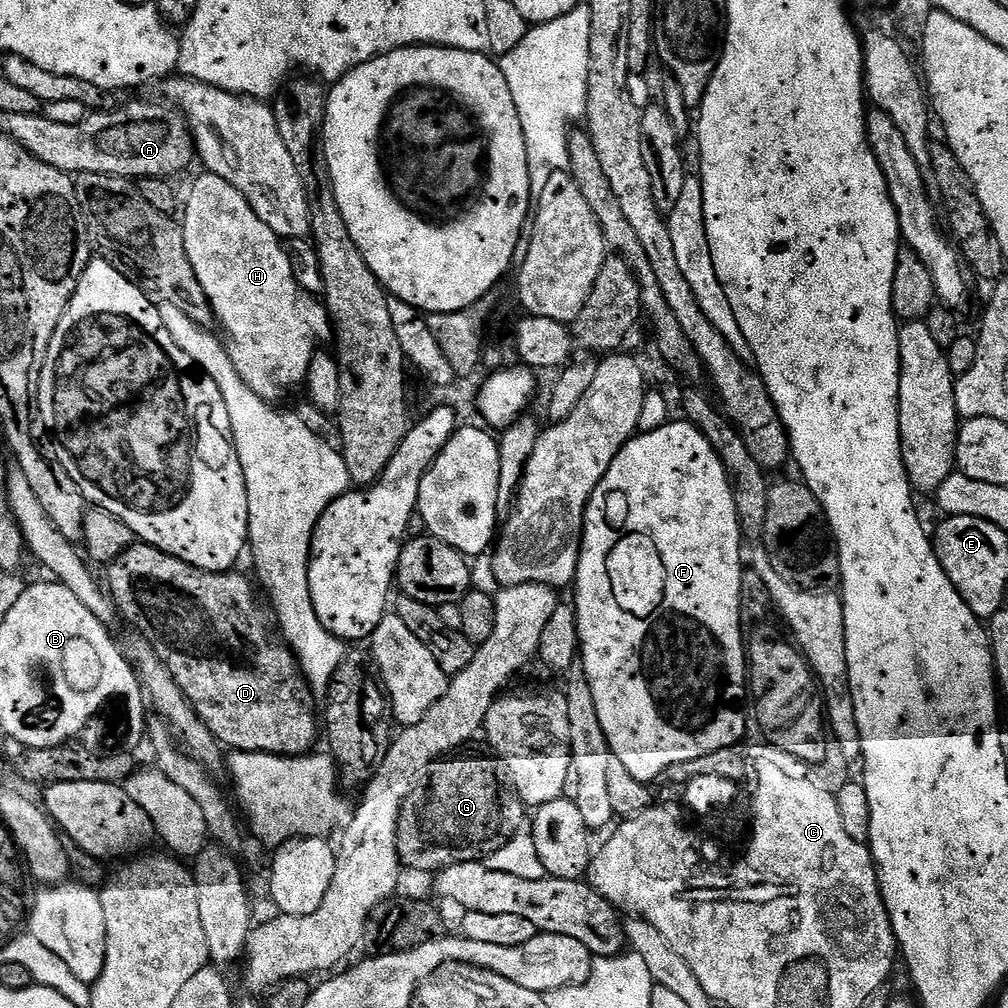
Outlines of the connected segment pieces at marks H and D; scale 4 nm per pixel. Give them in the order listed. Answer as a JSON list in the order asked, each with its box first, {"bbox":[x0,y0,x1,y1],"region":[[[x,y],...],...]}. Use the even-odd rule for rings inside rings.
[{"bbox":[182,171,334,402],"region":[[[209,171],[203,175],[193,182],[188,200],[186,196],[182,204],[184,249],[212,308],[215,323],[221,324],[228,335],[226,347],[230,362],[234,362],[234,370],[238,370],[242,382],[246,382],[258,398],[280,402],[276,400],[282,399],[288,388],[296,388],[299,384],[301,387],[307,381],[310,362],[318,349],[333,339],[334,329],[328,310],[317,297],[298,286],[287,247],[281,237],[258,218],[243,194],[230,186],[226,178],[218,178]]]},{"bbox":[106,542,322,756],"region":[[[134,542],[122,554],[118,554],[118,558],[114,558],[112,564],[107,565],[106,572],[108,572],[106,590],[119,615],[125,616],[140,631],[137,633],[152,647],[154,654],[158,654],[158,658],[166,666],[166,670],[170,670],[174,682],[178,682],[182,694],[186,694],[186,698],[196,709],[198,718],[202,718],[202,722],[206,722],[210,734],[214,734],[214,738],[220,741],[225,749],[232,752],[272,752],[276,756],[302,756],[315,749],[312,747],[316,744],[316,735],[319,732],[321,735],[322,724],[318,719],[318,708],[316,712],[315,706],[312,705],[314,693],[308,681],[305,680],[304,673],[300,670],[300,661],[293,656],[291,648],[278,639],[273,621],[270,619],[269,609],[267,607],[265,607],[266,609],[259,608],[256,605],[256,592],[252,589],[251,582],[240,573],[240,570],[207,572],[198,566],[190,566],[190,562],[182,562],[182,558],[174,558],[154,546],[143,542]]]}]

